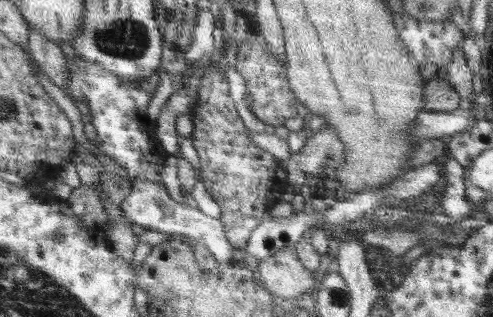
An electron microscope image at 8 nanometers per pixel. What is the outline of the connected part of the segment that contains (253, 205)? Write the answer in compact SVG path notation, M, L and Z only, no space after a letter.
M220 69L209 71L200 79L200 85L196 94L195 105L191 109L191 121L193 130L191 133L191 145L196 149L200 157L201 178L211 197L218 203L221 208L220 222L226 230L226 238L230 244L237 250L242 250L249 245L250 235L257 225L264 221L265 213L269 211L280 201L279 197L285 191L281 185L281 163L277 161L274 155L271 155L265 149L257 147L251 140L250 130L243 124L239 117L235 104L229 96L228 79Z

